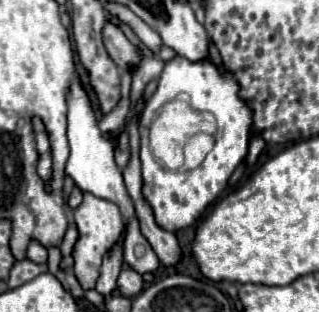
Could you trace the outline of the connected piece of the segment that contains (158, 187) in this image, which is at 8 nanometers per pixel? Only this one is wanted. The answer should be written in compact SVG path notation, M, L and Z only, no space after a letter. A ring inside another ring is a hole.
M175 56L165 62L165 68L159 76L155 94L147 100L145 110L141 112L139 120L139 132L141 132L141 170L143 170L143 196L151 204L155 212L155 220L165 230L179 230L195 224L199 216L219 198L223 188L227 186L227 180L231 178L237 164L247 156L249 152L249 140L251 140L251 126L253 126L253 110L245 100L239 96L241 84L237 84L235 76L229 70L219 70L211 58L203 58L197 62L185 60L183 56ZM187 92L191 96L191 106L195 110L207 110L213 112L217 118L217 134L215 134L215 148L207 154L201 166L189 172L173 172L165 170L149 152L149 126L155 116L155 112L171 102L177 94Z

